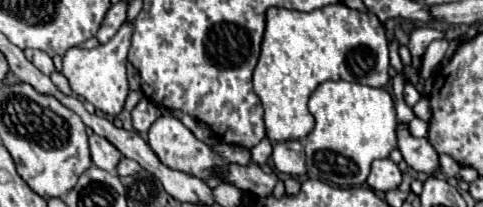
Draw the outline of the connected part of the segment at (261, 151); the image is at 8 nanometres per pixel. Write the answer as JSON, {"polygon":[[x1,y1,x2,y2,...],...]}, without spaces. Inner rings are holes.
{"polygon":[[264,138,261,142,259,142,259,144,257,144,257,146,250,150,251,160,259,165,264,165,271,156,272,151,272,143,268,138]]}

